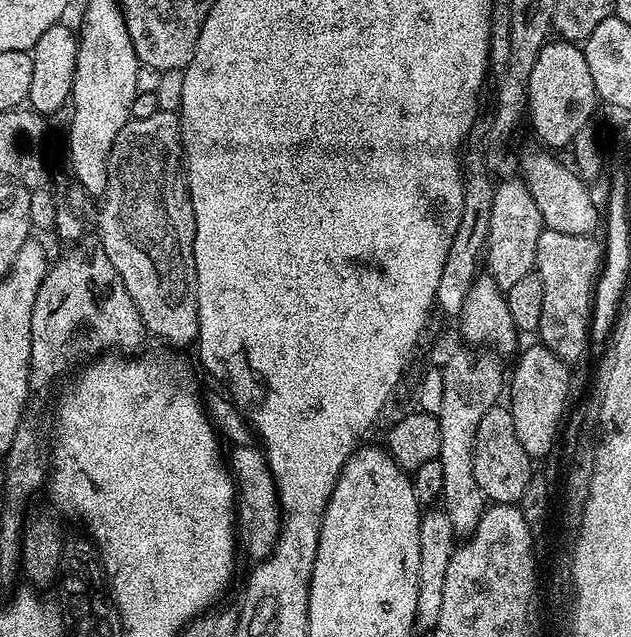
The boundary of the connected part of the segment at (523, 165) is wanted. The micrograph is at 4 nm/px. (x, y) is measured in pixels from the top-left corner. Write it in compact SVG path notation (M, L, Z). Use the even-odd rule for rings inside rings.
M542 150L536 153L528 153L522 155L520 159L520 169L523 182L526 184L530 191L530 196L536 201L537 208L540 209L543 224L547 230L560 233L572 233L573 235L587 235L593 232L597 221L599 224L600 213L596 211L596 207L592 201L589 193L591 191L589 186L585 184L569 166L565 167L556 158L552 157L551 152Z

